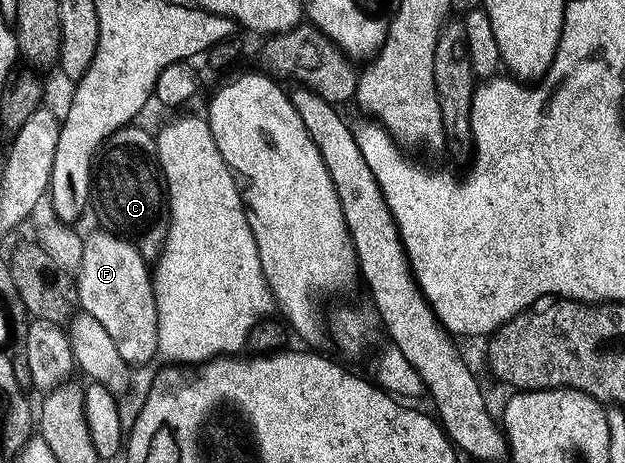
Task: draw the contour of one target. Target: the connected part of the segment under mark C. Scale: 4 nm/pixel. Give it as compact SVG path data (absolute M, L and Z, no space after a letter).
M129 123L123 129L114 131L105 139L94 162L94 209L100 212L100 221L105 230L124 237L135 244L136 250L146 259L159 258L168 238L168 195L164 171L160 168L160 158L156 156L156 139L150 132L139 129L139 124Z

